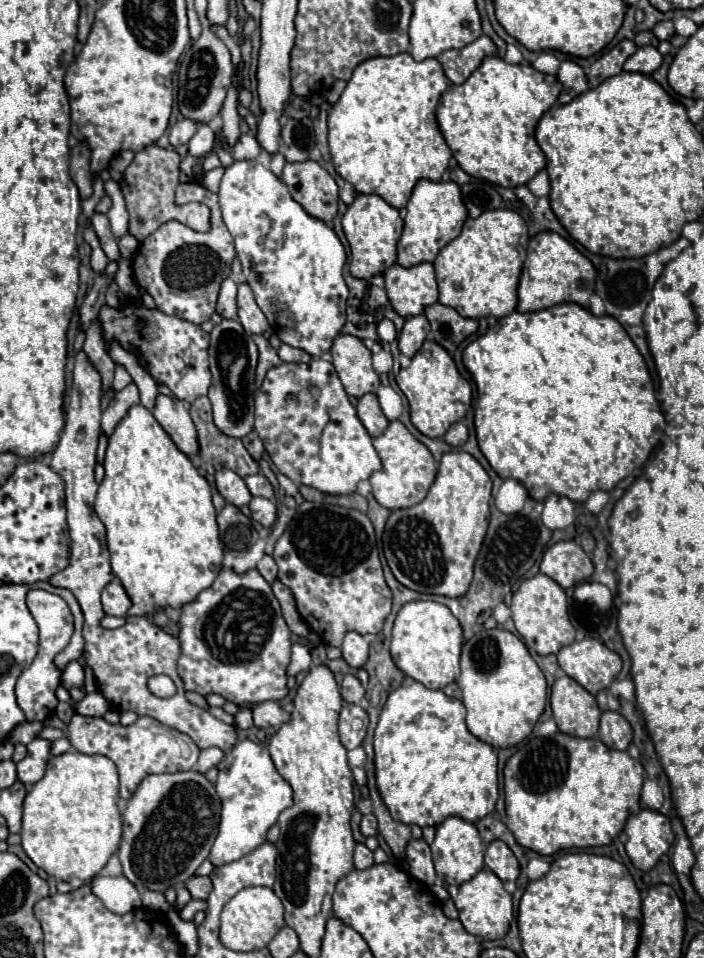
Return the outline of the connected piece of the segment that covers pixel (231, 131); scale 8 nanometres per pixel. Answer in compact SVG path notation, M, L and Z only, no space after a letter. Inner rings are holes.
M231 86L231 90L227 92L223 110L221 110L221 118L223 118L223 136L227 138L227 144L233 148L235 142L239 140L241 132L239 132L239 114L237 114L237 94L239 90Z

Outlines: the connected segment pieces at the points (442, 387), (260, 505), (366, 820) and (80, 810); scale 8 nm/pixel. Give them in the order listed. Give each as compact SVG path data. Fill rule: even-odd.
M425 340L421 350L413 356L411 366L403 368L395 380L409 400L413 426L429 438L441 438L453 424L461 422L465 412L471 408L469 382L457 372L453 358L437 342Z
M253 498L249 502L249 510L251 510L251 518L261 526L271 526L277 518L277 508L267 498Z
M373 814L363 816L363 820L361 820L361 834L363 836L377 836L377 818Z
M65 752L51 756L45 776L31 786L23 804L23 830L21 846L37 868L45 870L57 880L81 878L89 882L119 848L121 840L121 814L119 814L119 778L115 764L105 756L89 756L81 752Z

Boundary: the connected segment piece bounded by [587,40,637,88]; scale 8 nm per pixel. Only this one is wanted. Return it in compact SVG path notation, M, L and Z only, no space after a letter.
M623 40L621 44L617 44L615 48L611 48L609 52L605 52L601 58L597 58L587 74L589 84L595 88L597 84L605 82L609 76L617 76L623 72L623 64L625 60L637 50L633 40Z

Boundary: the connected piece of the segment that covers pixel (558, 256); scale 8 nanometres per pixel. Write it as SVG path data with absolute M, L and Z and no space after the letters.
M541 232L531 238L527 260L519 278L519 312L537 312L563 302L575 302L583 308L589 308L589 298L593 292L595 268L571 242L555 232Z

